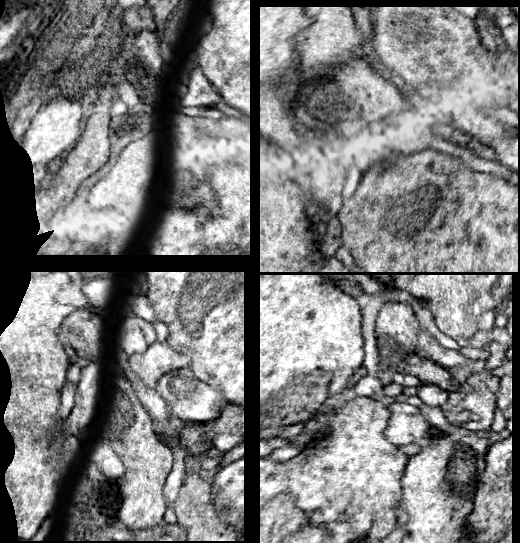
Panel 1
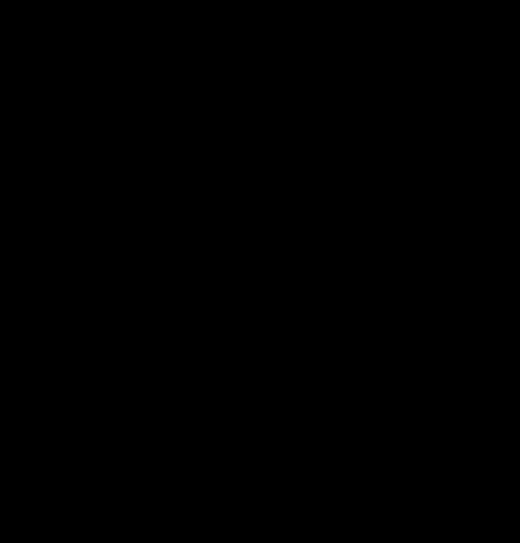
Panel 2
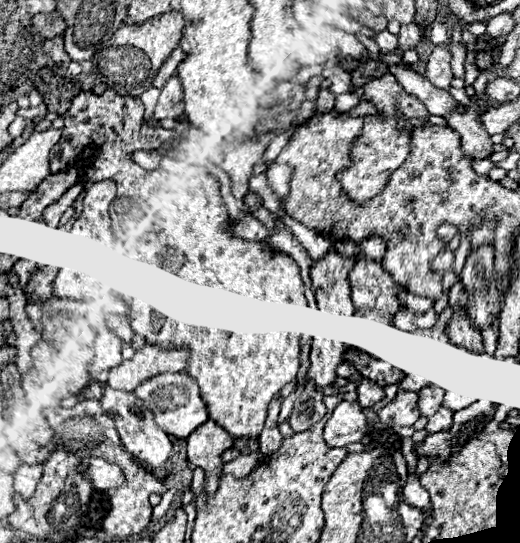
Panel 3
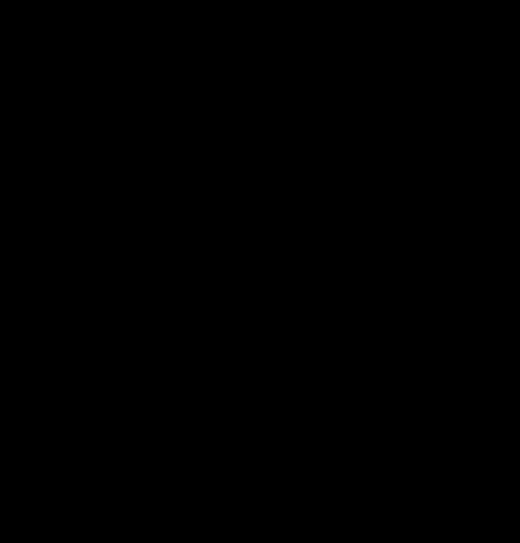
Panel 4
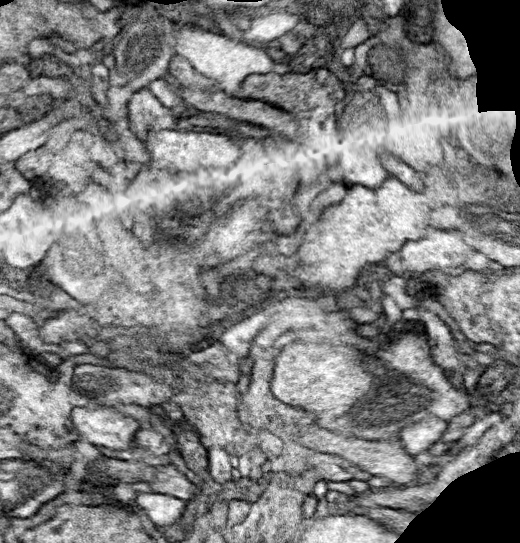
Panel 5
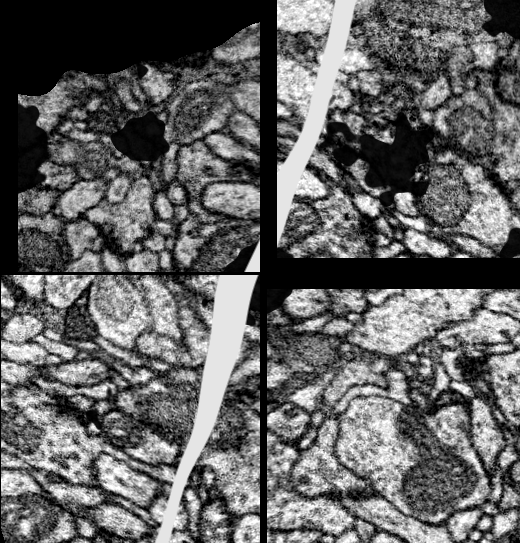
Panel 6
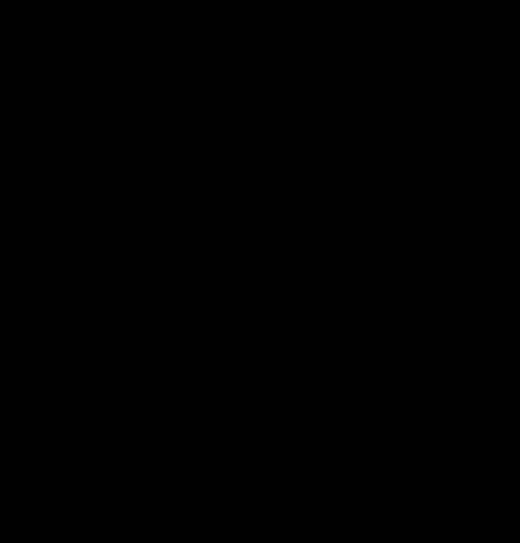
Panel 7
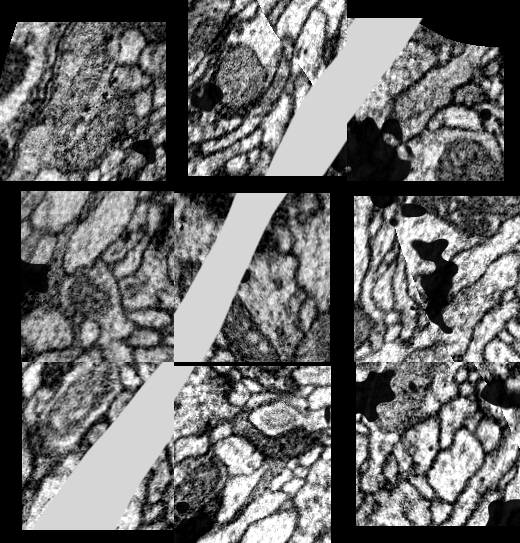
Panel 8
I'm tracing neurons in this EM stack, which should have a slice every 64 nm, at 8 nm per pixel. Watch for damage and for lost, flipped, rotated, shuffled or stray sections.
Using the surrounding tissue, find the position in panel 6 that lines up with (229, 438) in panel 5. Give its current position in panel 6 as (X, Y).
(274, 513)

